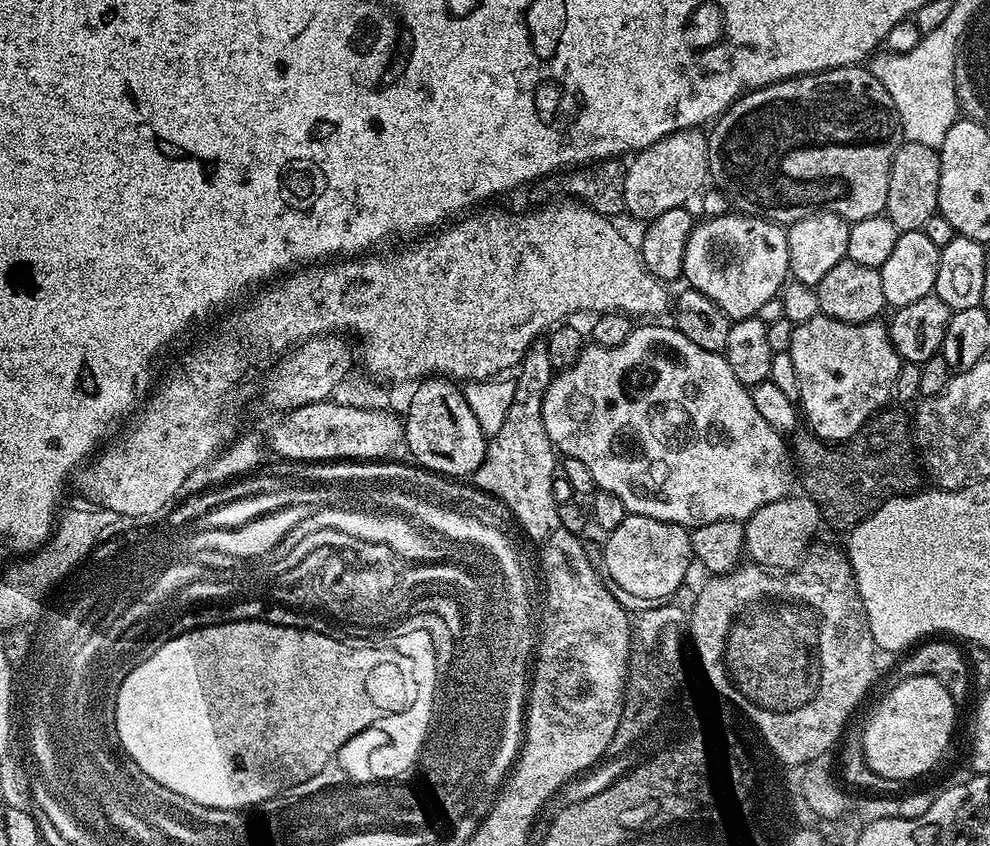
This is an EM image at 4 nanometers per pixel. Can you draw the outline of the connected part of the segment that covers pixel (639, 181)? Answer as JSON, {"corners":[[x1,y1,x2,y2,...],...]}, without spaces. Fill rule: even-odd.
{"corners":[[700,130,675,132,635,153,626,167,624,207,627,215,637,216,641,222,653,220,658,214,666,214,666,210,685,207,689,203,687,200,705,187,709,179,708,137]]}

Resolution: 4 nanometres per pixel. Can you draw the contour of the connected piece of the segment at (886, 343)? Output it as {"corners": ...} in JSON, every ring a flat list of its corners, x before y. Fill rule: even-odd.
{"corners":[[819,314,793,327,788,353,790,358,794,358,794,370,798,370,800,387,798,404,802,409,803,419,804,416,808,419,807,427,812,435,829,442,848,440,864,423,867,425,873,419,871,416,887,400,893,399,902,361,896,352,896,347,892,345,888,324,880,323,879,319,874,319,864,324,847,324]]}

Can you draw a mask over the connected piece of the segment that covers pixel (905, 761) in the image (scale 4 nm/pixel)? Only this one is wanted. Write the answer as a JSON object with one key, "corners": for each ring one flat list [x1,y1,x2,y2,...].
{"corners":[[929,676,909,677,900,685,887,689,884,701,872,712,872,717,863,725,864,761,875,774,882,778,909,782,915,776,924,776,944,756,948,743,952,740,952,731,956,728,956,712,958,705,953,702,952,696,938,682,938,678]]}

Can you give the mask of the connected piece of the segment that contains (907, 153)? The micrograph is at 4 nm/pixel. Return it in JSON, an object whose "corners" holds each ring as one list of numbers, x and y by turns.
{"corners":[[905,140,894,154,894,162,890,166,890,190,886,190,886,206,884,212,894,222,900,233,918,232,924,229,926,222,937,215,938,178,940,177,940,154,937,149,922,146,922,142]]}

